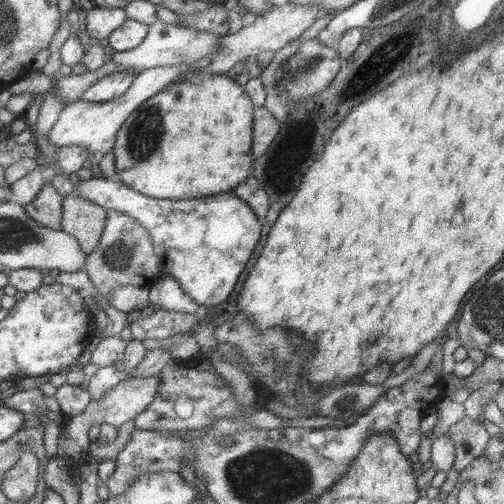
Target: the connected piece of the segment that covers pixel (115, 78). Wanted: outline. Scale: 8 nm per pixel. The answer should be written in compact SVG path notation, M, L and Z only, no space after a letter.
M118 71L108 74L90 88L86 88L84 98L86 101L106 102L116 97L122 96L134 82L135 74L132 71Z

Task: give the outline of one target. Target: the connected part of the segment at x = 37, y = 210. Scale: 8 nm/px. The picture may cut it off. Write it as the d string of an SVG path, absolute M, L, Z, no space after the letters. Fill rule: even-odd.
M48 182L44 190L42 190L40 197L26 207L32 218L42 222L42 226L50 226L50 228L62 230L65 198Z

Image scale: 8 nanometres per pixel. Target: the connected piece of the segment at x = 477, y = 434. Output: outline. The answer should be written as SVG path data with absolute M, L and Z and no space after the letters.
M467 415L448 428L446 435L456 447L455 462L452 467L460 474L470 463L482 455L491 440L484 423Z

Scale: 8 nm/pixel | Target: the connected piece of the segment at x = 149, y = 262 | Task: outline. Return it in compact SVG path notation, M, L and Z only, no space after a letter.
M110 209L106 211L106 226L101 236L101 242L86 256L86 273L100 296L110 302L110 291L132 284L134 286L148 286L163 275L162 264L155 254L154 244L150 232L142 226L136 218Z

